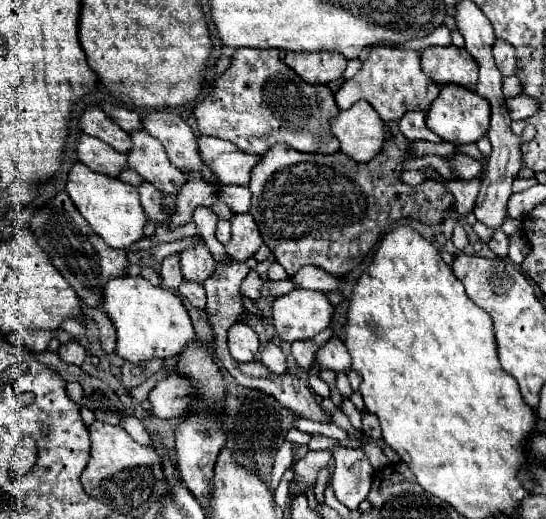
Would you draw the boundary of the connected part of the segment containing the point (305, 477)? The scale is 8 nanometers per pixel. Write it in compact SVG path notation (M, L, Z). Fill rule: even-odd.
M322 450L322 452L308 452L304 458L300 458L294 466L294 472L296 472L296 490L290 488L290 498L294 492L306 492L306 486L308 484L314 484L316 482L316 474L320 468L324 468L328 464L328 460L332 458L330 452Z

